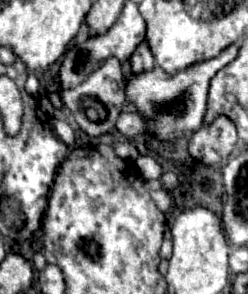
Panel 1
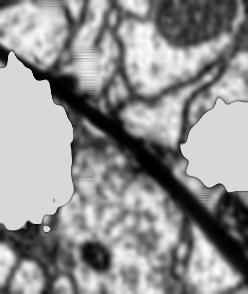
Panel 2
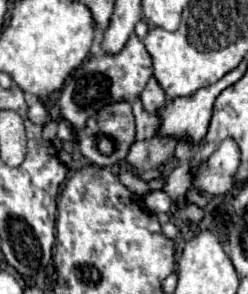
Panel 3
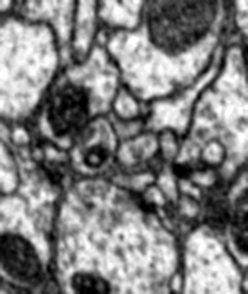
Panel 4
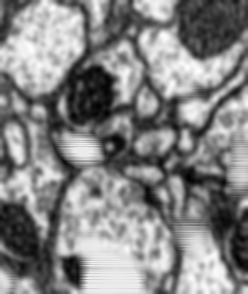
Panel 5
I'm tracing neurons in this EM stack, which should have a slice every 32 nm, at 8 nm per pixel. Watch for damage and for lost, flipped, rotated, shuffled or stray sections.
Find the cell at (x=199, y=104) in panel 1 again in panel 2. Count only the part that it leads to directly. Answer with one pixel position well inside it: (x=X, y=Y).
(x=160, y=124)

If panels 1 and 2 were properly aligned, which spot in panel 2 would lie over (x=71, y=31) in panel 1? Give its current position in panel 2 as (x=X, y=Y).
(x=51, y=61)

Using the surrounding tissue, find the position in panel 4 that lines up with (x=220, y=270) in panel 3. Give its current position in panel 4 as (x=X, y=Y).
(x=222, y=264)

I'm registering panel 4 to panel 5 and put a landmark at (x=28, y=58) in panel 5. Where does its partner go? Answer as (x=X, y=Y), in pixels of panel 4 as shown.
(x=2, y=83)

